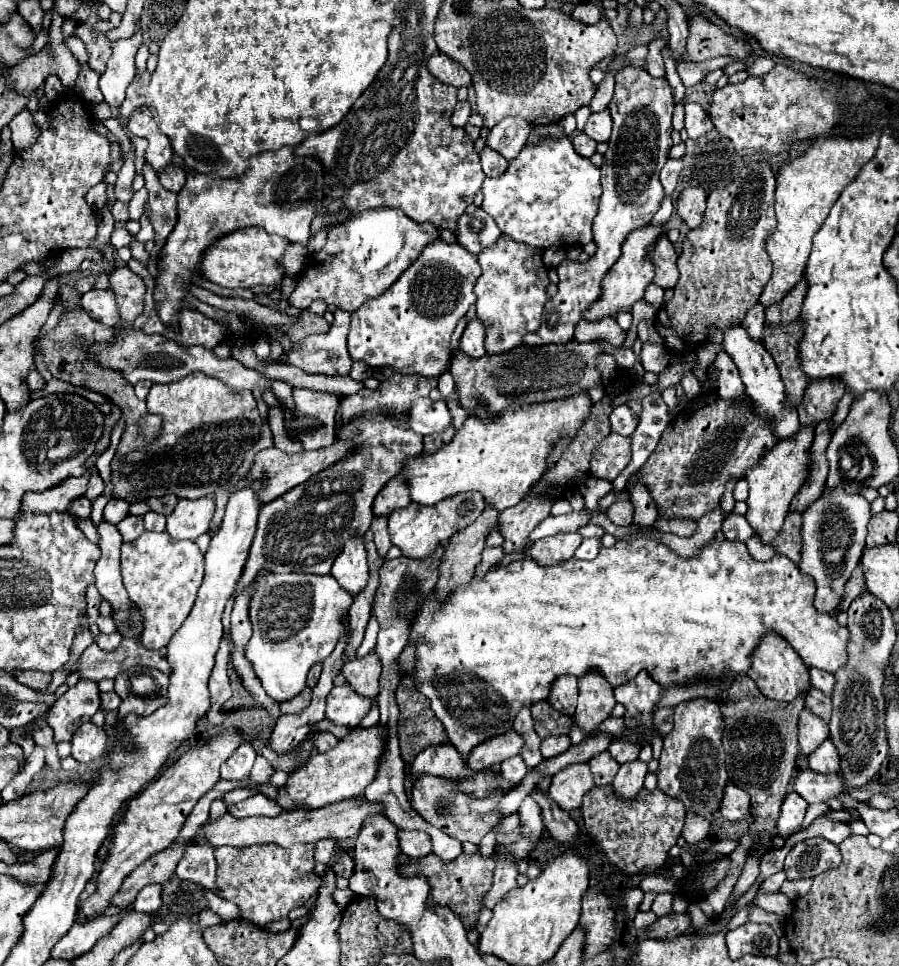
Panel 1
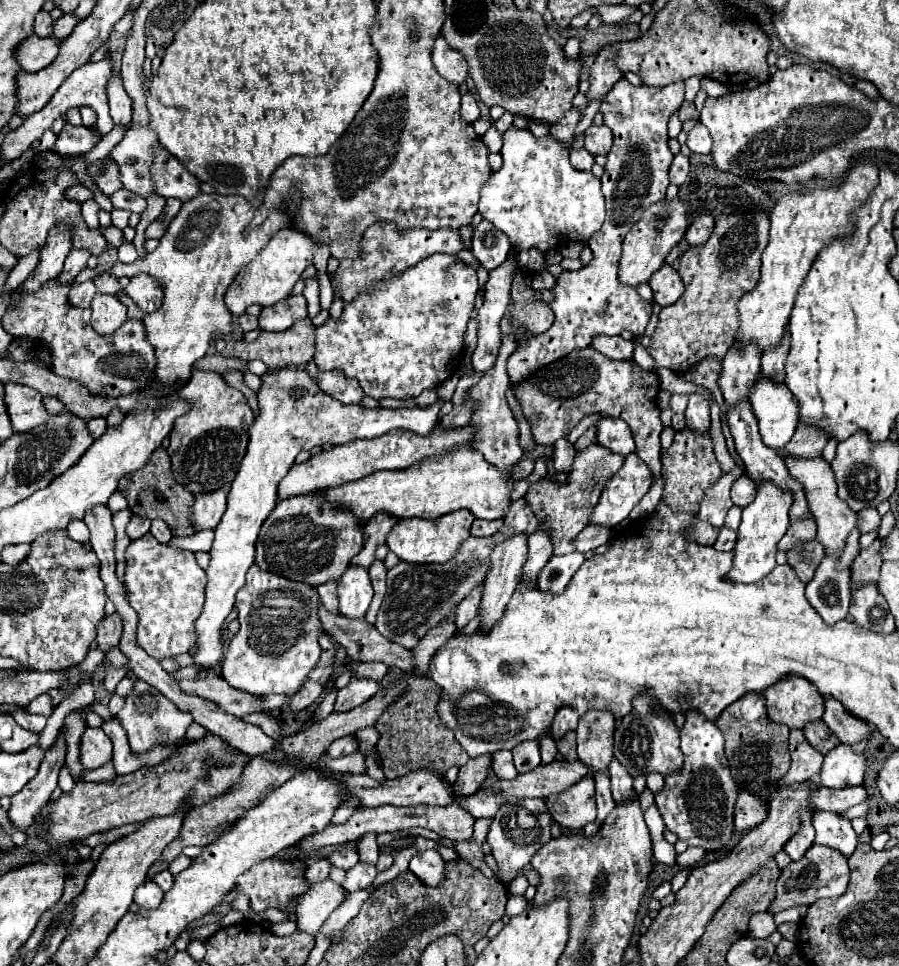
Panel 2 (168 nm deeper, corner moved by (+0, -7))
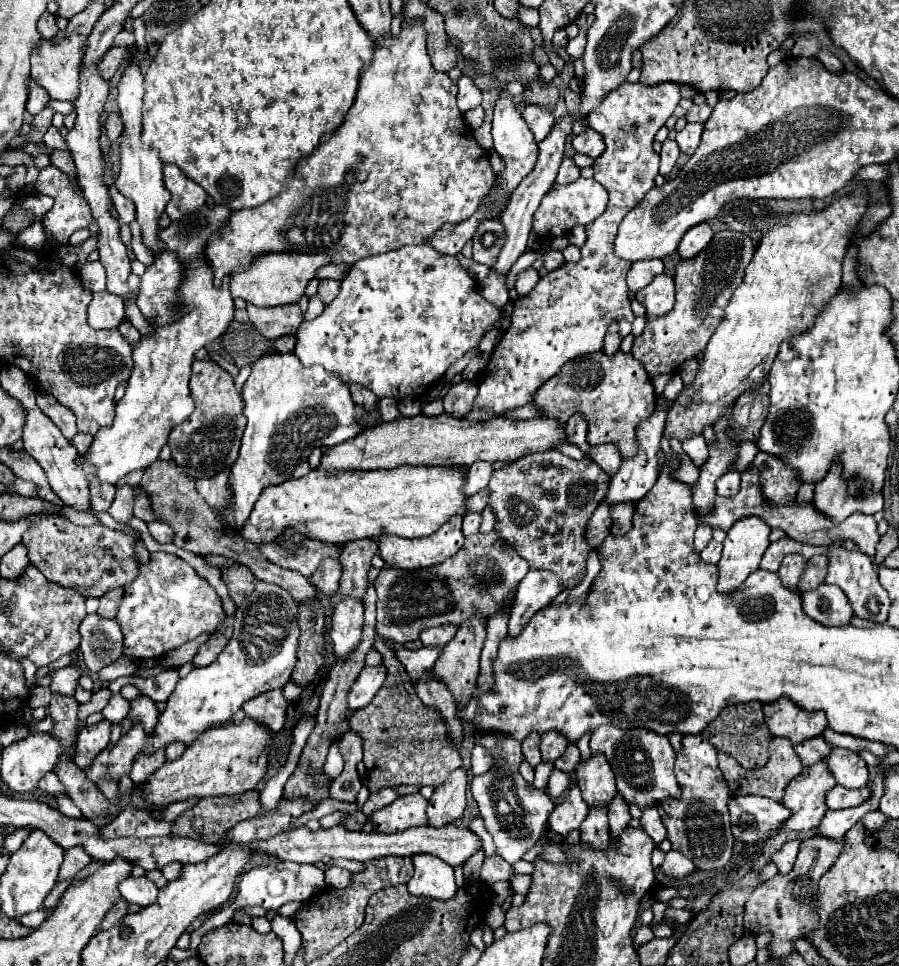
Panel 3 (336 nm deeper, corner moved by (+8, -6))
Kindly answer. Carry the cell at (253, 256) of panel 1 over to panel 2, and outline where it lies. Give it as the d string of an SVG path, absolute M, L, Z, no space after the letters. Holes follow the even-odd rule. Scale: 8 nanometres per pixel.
M283 229L273 235L267 249L261 249L256 257L237 273L233 279L233 285L225 291L225 305L233 315L245 313L249 305L275 305L277 301L285 299L293 285L297 283L301 271L311 265L313 259L313 241L311 237L305 237L303 233L297 233L295 229Z

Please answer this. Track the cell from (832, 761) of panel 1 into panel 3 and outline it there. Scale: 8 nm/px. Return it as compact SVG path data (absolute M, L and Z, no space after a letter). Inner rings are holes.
M833 748L831 754L827 756L827 764L829 764L831 774L841 786L845 788L867 786L869 770L867 770L865 760L857 752L845 750L845 748Z

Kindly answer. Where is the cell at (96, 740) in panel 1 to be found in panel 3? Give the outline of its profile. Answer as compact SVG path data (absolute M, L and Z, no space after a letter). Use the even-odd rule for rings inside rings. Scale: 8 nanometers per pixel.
M101 720L93 726L85 726L79 736L77 736L77 754L75 754L75 764L77 768L85 770L95 756L109 744L109 734L111 734L111 722Z

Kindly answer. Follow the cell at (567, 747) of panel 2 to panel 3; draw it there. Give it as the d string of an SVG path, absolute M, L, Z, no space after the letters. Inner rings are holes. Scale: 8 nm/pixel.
M569 744L567 752L557 760L555 768L561 770L561 772L573 772L575 766L579 764L579 760L581 760L581 756L579 756L579 750L577 750L577 744Z

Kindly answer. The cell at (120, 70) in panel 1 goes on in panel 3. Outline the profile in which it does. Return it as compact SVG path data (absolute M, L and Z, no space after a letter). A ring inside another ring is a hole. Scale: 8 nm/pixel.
M109 114L107 120L105 120L105 132L107 132L107 138L109 140L117 140L123 132L123 124L121 124L121 118L119 114Z

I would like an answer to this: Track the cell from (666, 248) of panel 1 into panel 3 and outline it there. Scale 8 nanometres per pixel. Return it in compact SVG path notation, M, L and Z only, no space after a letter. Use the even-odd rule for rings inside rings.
M667 274L653 278L653 282L649 286L645 286L643 290L639 290L635 294L635 298L637 298L637 302L641 302L645 306L647 320L655 320L659 316L665 316L675 304L673 278Z

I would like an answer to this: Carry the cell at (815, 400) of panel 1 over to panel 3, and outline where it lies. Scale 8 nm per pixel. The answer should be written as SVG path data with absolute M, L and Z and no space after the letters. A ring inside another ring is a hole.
M759 452L753 460L753 466L761 472L759 486L763 500L773 502L777 506L795 500L795 494L801 484L797 482L793 470L787 468L777 456Z

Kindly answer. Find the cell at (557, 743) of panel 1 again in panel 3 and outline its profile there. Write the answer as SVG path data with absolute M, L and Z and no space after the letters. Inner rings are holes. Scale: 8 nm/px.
M531 732L531 734L523 740L523 758L525 758L533 768L541 762L539 742L541 742L541 736L539 736L537 732Z

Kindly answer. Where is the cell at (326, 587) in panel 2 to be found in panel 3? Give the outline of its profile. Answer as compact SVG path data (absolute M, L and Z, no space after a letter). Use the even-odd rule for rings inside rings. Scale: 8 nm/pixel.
M325 558L317 572L313 572L311 580L315 584L315 588L325 596L325 598L331 598L337 588L339 588L339 578L341 578L341 562L339 560L333 560L333 558Z

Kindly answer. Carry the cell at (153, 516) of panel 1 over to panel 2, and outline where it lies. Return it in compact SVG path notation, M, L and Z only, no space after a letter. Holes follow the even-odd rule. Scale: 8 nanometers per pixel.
M155 519L155 521L151 521L151 535L159 541L159 543L169 543L171 541L171 531L169 531L169 527L167 527L167 523L165 521L159 521L159 519Z

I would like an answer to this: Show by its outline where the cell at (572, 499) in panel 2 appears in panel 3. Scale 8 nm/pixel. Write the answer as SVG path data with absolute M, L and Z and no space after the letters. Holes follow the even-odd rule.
M551 450L523 456L517 462L495 470L487 484L487 504L493 508L495 530L501 542L505 546L511 546L523 560L527 560L531 570L549 568L551 572L557 572L557 576L561 576L563 588L569 590L587 572L585 564L593 548L585 544L585 524L589 522L589 516L593 516L599 502L605 498L605 488L609 488L609 476L597 464L593 464L593 460L589 460L587 456L583 460L573 460L559 450Z

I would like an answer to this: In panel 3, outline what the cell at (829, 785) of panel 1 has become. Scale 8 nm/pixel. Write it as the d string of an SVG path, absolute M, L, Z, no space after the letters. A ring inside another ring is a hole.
M835 786L829 794L827 794L827 806L831 810L839 810L839 808L851 808L857 804L863 804L867 798L871 796L871 790L865 786L861 790L847 790L841 786Z

